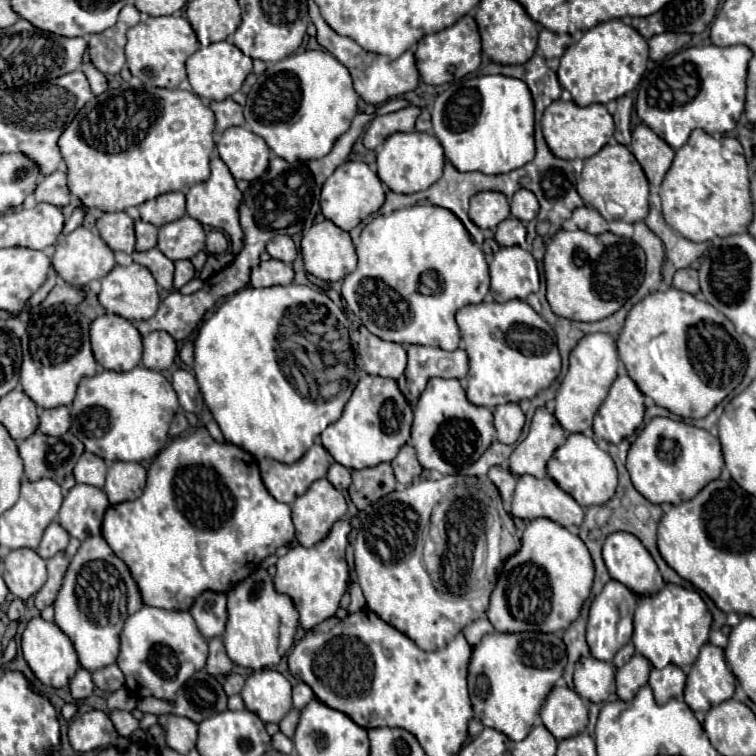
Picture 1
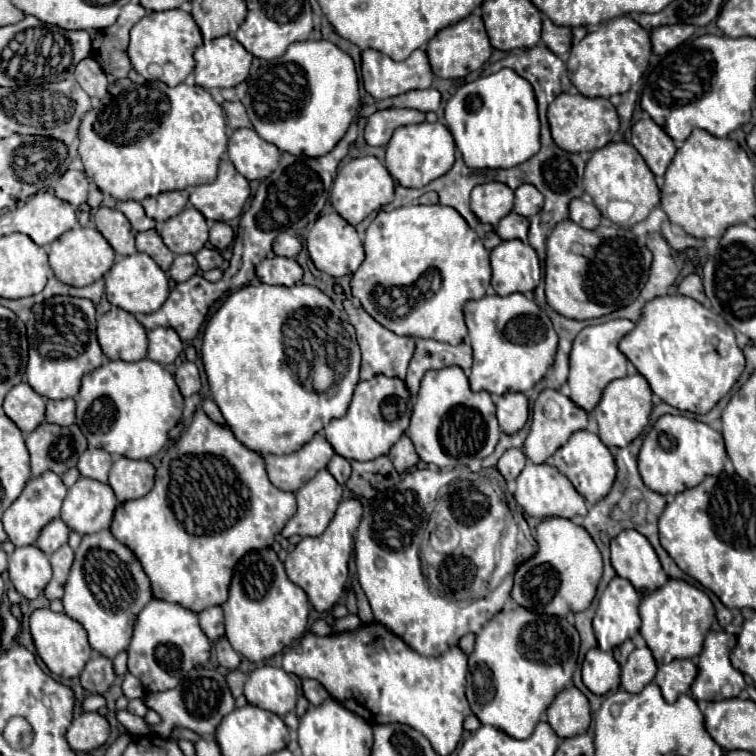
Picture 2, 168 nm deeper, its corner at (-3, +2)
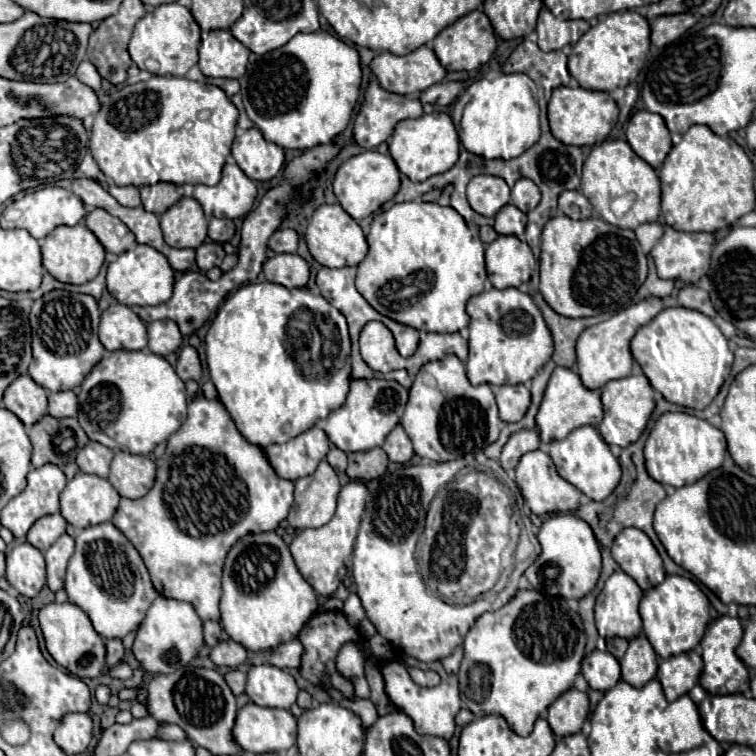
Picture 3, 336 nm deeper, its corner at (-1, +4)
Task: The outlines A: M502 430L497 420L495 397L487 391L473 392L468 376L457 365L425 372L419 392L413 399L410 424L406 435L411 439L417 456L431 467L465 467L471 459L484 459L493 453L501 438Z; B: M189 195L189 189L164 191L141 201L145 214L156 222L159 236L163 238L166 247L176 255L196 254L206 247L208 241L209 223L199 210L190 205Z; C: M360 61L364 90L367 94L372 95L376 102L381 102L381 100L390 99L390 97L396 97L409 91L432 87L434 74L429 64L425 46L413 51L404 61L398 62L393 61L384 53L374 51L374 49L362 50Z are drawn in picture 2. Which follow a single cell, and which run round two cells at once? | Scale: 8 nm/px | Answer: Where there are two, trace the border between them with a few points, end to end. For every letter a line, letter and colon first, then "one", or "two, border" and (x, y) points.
A: one
B: two, border (189, 204), (173, 215), (157, 225)
C: one

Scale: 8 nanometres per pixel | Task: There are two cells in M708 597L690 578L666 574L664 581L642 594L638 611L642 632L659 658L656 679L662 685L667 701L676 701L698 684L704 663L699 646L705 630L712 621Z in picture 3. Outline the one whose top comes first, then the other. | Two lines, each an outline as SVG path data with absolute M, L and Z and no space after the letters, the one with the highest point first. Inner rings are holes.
M666 574L664 581L642 594L638 611L642 632L653 646L659 660L669 659L699 649L705 630L712 621L708 597L690 578Z
M699 650L659 660L656 679L662 685L667 701L676 701L698 684L704 663Z

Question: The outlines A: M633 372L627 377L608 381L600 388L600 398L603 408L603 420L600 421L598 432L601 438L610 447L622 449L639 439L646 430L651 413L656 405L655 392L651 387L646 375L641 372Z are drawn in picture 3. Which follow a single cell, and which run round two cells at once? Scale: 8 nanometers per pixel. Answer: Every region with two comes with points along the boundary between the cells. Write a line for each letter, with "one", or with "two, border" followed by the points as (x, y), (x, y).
A: one

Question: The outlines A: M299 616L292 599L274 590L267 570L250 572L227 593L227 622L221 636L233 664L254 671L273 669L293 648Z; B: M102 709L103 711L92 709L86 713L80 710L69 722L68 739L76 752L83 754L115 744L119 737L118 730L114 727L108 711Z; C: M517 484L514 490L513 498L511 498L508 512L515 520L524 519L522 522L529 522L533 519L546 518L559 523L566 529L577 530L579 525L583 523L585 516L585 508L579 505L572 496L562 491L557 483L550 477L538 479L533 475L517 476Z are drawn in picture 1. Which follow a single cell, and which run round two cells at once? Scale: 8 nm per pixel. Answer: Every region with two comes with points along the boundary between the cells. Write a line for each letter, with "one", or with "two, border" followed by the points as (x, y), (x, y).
A: one
B: one
C: one

